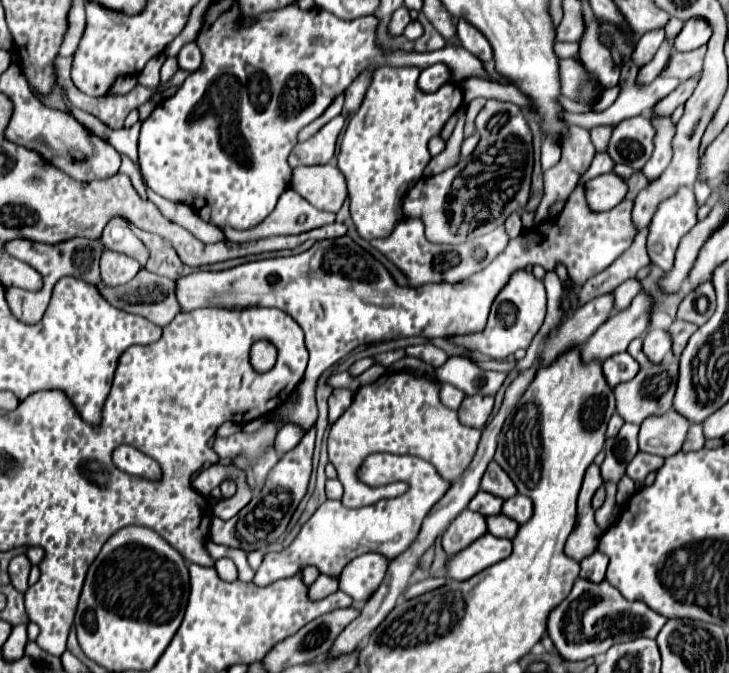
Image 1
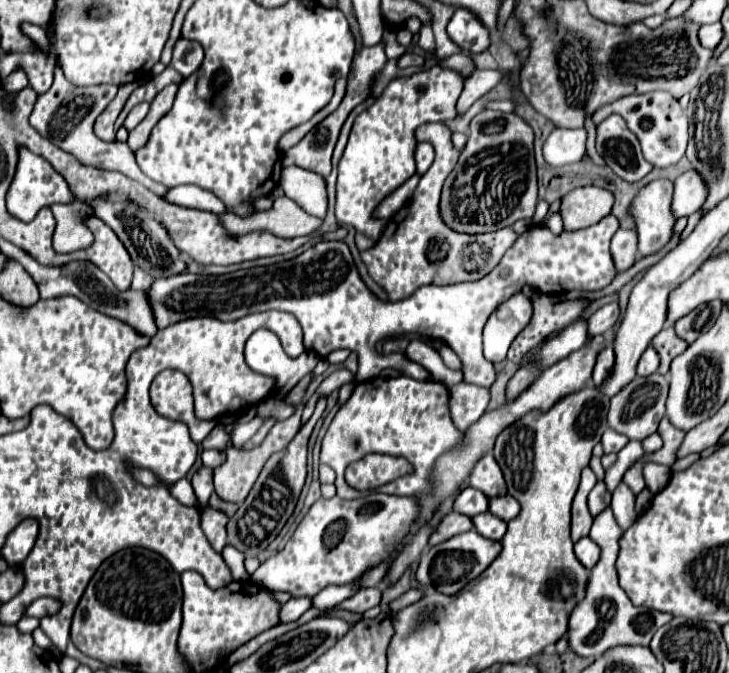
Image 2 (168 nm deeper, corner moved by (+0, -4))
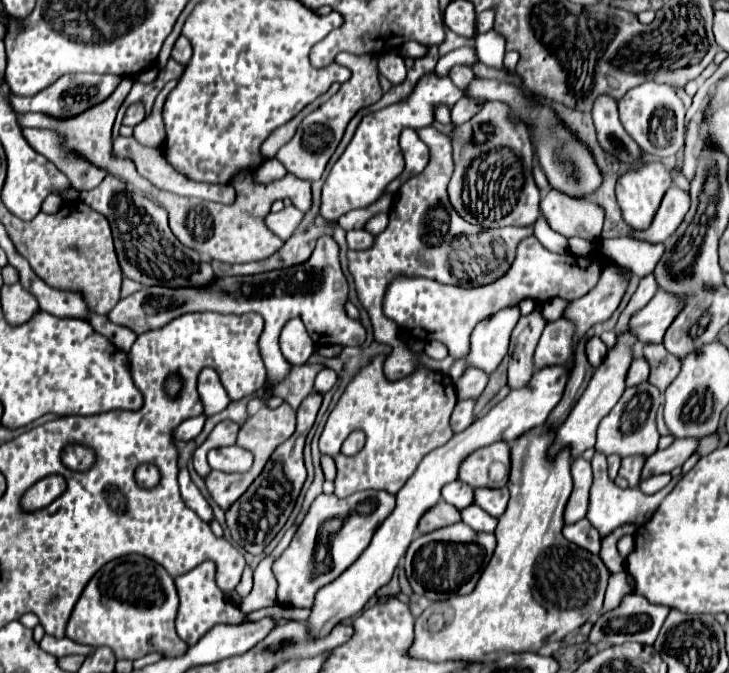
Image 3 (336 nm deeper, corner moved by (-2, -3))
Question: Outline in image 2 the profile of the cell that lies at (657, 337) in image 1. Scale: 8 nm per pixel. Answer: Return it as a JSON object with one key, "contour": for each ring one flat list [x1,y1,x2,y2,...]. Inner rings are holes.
{"contour":[[649,345,645,349,645,353,641,355,639,359,639,365,637,365,637,375,645,377,645,375,651,375,659,369,659,353,653,349,653,345]]}

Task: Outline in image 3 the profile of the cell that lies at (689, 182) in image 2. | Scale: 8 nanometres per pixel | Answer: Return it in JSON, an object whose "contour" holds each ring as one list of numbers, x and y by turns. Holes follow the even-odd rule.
{"contour":[[671,186,665,196,663,202,651,222,651,226,647,230,631,230,631,238,641,240,641,242,651,242,651,244,659,244,665,242,681,224,683,216,689,210,689,194,683,192,677,186]]}

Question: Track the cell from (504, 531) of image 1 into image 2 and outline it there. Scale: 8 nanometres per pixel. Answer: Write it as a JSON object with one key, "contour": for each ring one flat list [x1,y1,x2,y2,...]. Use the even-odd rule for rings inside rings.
{"contour":[[481,513,481,515,475,515,473,517,473,525,475,525,475,531,491,541,501,541,503,535,505,535,505,529,507,529,507,523,493,517,491,513]]}

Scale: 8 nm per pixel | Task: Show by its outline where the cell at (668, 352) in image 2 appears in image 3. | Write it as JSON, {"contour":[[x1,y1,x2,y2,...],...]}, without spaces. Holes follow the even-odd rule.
{"contour":[[645,344,643,356,647,356,647,362,651,366,649,382,653,386,657,386,661,392,665,392,665,388,679,374,681,362,677,362,677,358,673,354,669,354,661,344]]}

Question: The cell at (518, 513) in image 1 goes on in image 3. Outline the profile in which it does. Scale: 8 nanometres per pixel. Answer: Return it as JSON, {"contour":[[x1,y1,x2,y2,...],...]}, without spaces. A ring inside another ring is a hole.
{"contour":[[503,486,503,488,475,488,473,498,479,508,483,508,493,518,499,518,507,508,509,490,507,490,507,486]]}

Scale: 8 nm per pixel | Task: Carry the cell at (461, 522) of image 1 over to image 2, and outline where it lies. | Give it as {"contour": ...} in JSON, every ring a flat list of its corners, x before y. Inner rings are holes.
{"contour":[[453,511,453,513,449,513,447,517,443,517,441,525,439,525,437,531,431,535,429,545,443,543,445,539,451,539,453,535,461,535,463,531,471,531,471,529,473,529,473,521,471,521,471,517]]}

